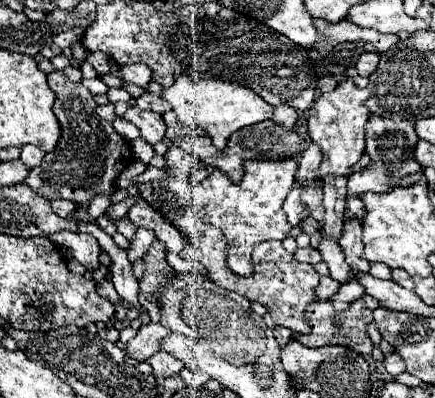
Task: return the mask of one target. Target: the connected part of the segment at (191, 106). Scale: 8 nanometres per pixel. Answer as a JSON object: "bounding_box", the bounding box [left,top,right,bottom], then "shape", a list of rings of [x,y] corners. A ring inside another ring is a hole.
{"bounding_box":[161,75,273,149],"shape":[[[177,75],[175,83],[163,89],[161,97],[171,103],[173,113],[177,115],[179,121],[183,121],[185,125],[203,129],[211,137],[217,149],[223,149],[227,139],[235,131],[255,125],[259,121],[271,119],[273,115],[273,107],[265,103],[255,91],[249,91],[249,87],[243,87],[243,85],[219,81],[219,79],[193,79],[187,75]]]}

